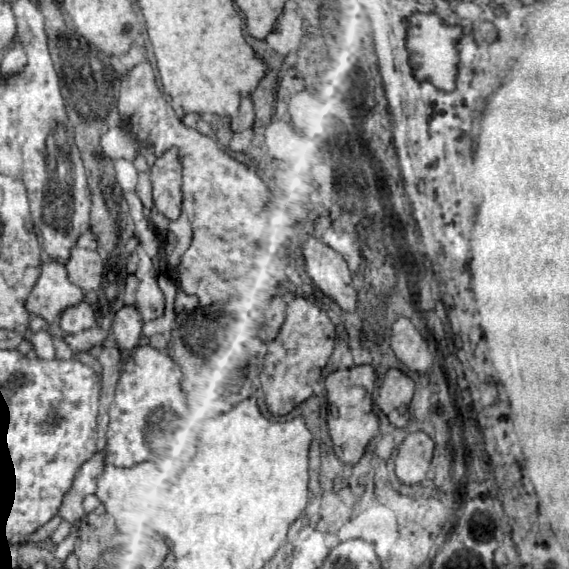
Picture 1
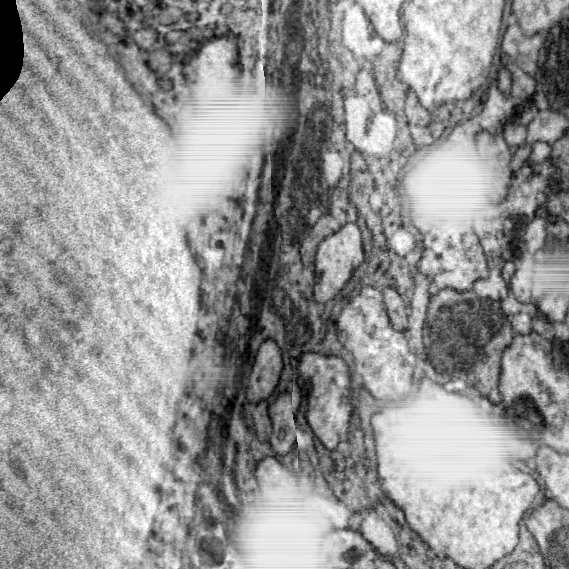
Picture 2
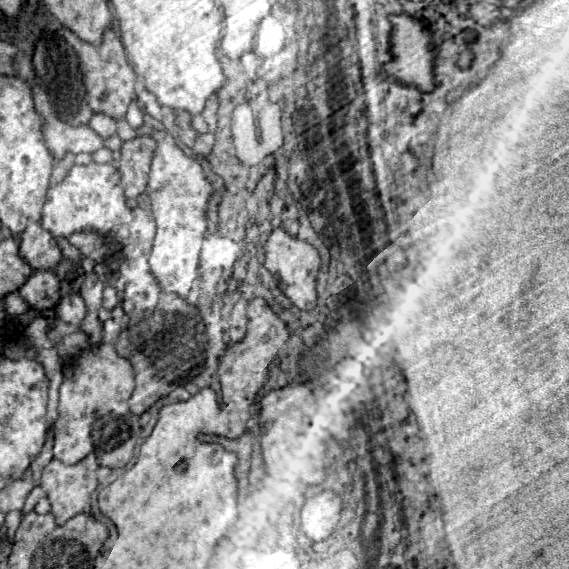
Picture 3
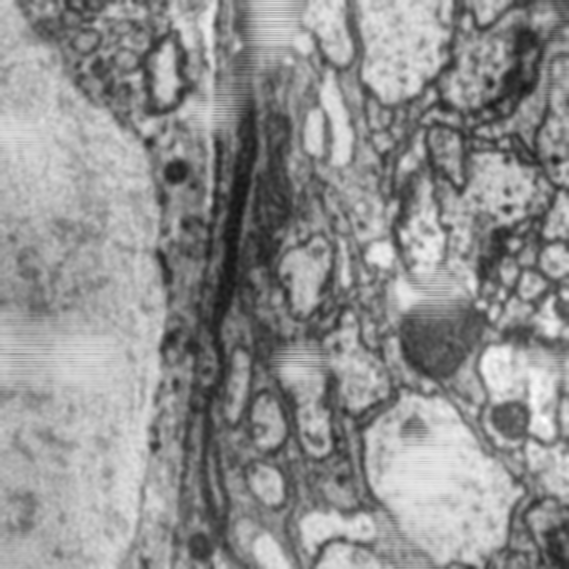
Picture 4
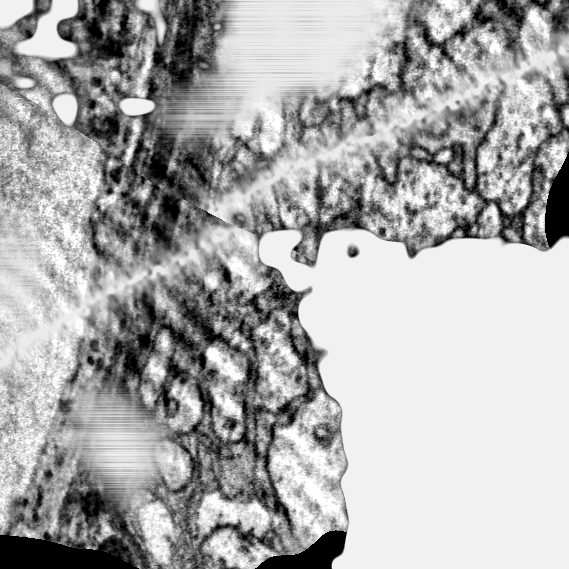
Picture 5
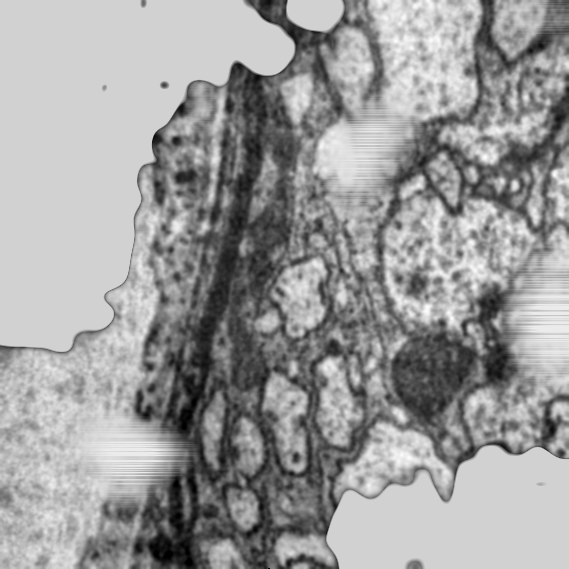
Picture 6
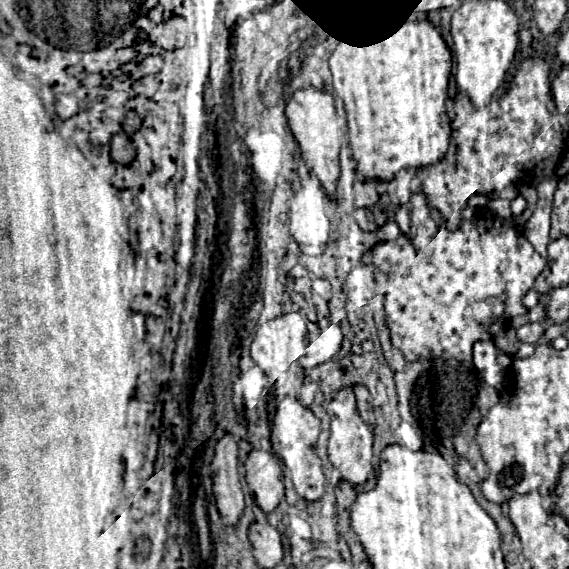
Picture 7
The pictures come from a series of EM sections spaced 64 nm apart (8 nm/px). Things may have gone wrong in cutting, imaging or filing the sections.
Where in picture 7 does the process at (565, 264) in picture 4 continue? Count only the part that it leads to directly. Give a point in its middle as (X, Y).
(560, 309)

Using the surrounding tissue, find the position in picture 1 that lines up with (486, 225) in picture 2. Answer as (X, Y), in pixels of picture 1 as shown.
(180, 238)

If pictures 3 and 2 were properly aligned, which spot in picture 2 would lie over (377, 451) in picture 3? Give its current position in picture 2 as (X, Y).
(223, 424)

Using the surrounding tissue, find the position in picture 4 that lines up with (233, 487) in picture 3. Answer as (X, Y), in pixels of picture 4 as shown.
(363, 459)

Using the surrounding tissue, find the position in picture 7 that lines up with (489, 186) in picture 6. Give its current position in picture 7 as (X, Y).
(490, 207)

